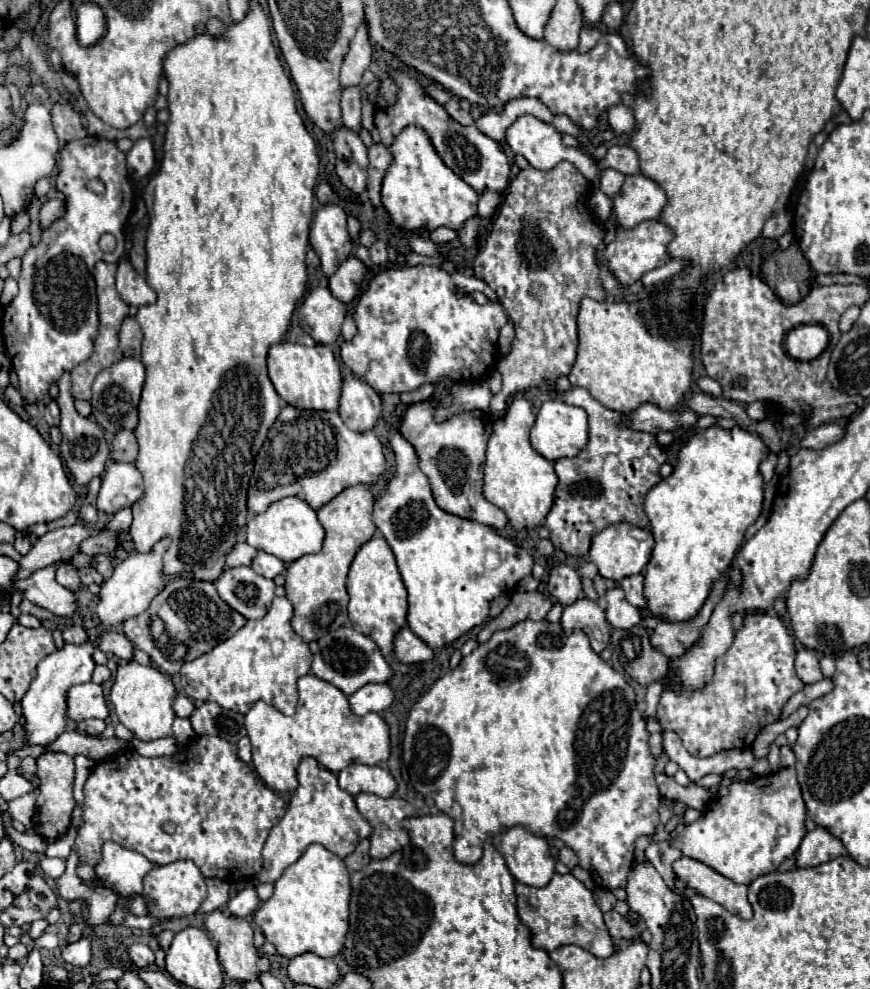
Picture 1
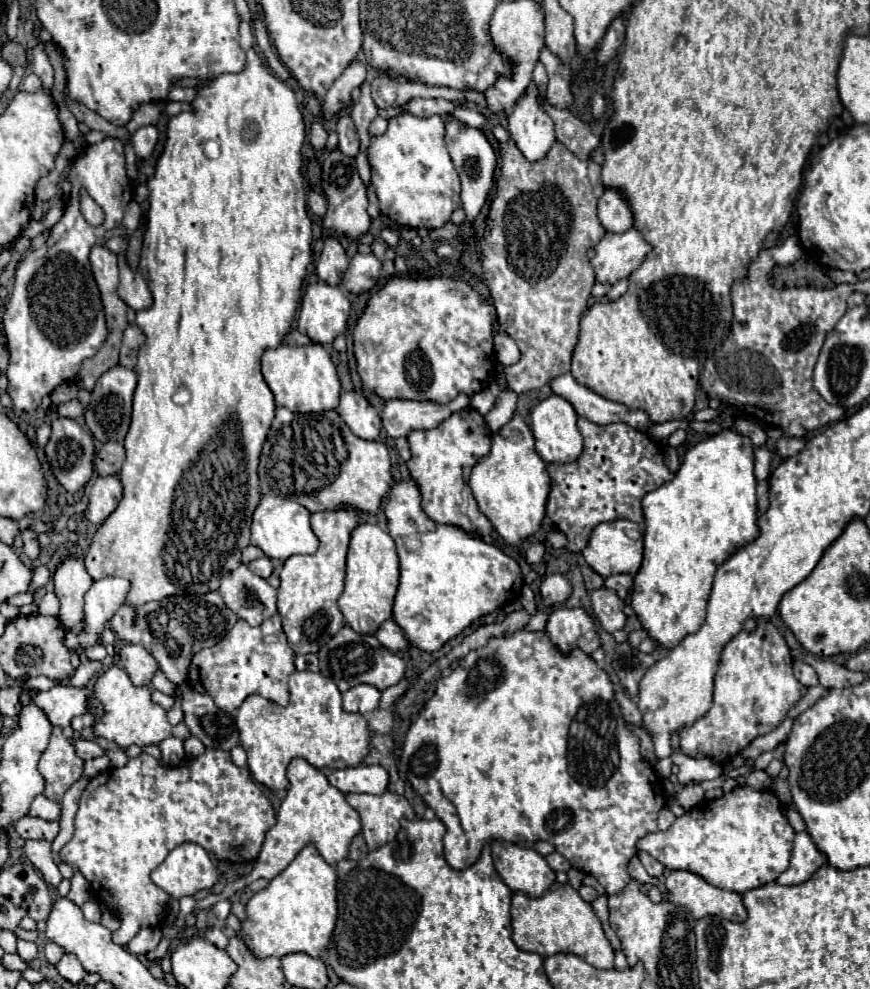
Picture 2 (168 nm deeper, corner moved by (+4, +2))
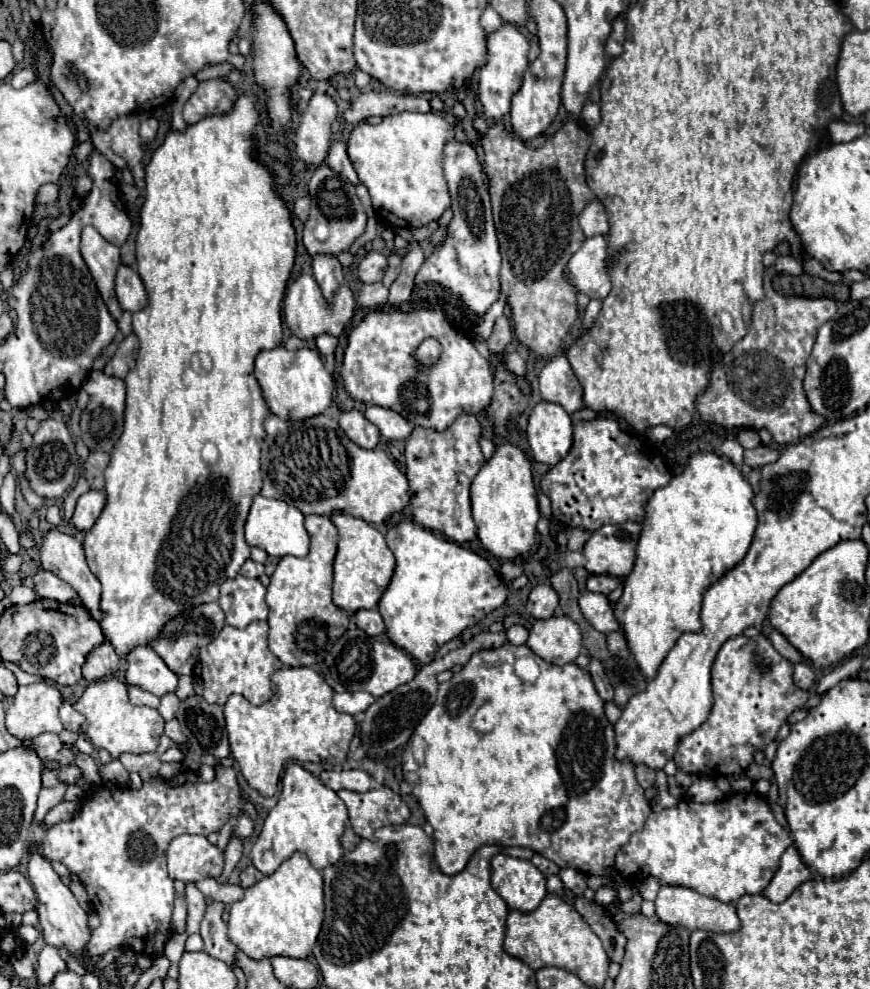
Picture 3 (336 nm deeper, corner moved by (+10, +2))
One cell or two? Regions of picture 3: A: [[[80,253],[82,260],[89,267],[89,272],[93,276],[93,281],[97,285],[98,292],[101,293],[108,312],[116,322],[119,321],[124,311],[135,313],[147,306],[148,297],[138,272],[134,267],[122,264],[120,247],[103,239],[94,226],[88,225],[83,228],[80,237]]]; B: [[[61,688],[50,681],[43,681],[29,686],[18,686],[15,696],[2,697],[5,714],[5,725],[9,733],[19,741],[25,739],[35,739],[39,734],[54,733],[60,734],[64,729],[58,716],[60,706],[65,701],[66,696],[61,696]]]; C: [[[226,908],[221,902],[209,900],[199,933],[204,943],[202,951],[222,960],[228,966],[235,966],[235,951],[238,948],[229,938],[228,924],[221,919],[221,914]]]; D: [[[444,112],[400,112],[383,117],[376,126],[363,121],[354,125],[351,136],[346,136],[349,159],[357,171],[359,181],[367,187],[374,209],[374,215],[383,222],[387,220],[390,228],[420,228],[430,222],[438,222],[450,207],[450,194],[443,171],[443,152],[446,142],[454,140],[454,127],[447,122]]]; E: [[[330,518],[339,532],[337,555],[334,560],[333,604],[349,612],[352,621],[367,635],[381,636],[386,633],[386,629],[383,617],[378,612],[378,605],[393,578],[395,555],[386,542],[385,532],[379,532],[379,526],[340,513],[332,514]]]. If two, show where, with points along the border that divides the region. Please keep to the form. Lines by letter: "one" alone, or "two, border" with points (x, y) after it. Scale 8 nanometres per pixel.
A: two, border (122, 264), (116, 270), (113, 289), (118, 305), (123, 311)
B: one
C: one
D: one
E: two, border (377, 609), (359, 609), (351, 616)

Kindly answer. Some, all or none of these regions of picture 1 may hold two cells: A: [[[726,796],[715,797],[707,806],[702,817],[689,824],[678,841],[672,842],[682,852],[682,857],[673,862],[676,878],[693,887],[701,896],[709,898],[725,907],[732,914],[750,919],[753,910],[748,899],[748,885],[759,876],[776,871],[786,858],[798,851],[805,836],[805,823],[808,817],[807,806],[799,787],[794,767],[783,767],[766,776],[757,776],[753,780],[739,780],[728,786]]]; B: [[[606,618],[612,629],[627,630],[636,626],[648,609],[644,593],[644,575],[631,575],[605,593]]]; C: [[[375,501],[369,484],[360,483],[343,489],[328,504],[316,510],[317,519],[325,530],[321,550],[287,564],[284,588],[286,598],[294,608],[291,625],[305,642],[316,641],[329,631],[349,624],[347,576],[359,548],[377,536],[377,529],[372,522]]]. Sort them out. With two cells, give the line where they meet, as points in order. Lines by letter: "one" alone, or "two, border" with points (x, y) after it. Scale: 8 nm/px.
A: two, border (682, 856), (694, 857), (734, 881), (748, 884)
B: two, border (618, 585), (624, 592), (624, 597), (643, 612)
C: one

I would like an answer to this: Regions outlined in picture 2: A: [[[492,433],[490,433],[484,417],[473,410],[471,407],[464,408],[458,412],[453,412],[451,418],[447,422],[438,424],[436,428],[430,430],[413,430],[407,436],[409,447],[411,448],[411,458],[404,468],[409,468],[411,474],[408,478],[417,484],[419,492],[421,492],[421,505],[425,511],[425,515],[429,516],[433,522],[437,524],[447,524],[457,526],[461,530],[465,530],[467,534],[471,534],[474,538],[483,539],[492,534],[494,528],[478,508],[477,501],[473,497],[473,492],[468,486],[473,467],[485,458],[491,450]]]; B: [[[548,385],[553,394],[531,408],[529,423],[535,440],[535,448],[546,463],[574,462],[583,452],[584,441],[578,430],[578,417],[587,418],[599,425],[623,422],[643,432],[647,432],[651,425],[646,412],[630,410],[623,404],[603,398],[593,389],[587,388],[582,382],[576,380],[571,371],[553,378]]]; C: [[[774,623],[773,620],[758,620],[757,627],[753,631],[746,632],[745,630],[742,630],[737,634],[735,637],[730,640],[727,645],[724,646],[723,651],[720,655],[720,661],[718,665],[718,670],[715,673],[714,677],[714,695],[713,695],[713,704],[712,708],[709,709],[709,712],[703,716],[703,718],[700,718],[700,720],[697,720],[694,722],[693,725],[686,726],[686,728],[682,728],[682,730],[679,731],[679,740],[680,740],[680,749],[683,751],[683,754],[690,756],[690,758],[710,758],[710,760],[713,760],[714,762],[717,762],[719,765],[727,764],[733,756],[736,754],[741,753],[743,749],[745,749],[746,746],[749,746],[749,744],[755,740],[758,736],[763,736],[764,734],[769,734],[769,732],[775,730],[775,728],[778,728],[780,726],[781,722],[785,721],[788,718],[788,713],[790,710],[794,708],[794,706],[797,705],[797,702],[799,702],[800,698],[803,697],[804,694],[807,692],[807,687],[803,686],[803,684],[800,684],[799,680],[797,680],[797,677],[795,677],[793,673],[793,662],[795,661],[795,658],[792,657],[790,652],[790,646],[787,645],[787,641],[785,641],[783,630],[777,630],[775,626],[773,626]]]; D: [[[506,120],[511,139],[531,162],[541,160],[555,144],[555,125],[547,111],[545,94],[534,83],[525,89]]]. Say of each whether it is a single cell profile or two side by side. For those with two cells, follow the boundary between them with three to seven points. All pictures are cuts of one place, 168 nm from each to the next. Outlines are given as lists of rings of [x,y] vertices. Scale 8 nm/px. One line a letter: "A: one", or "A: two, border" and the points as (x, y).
A: one
B: two, border (553, 393), (564, 397), (578, 416)
C: one
D: one

